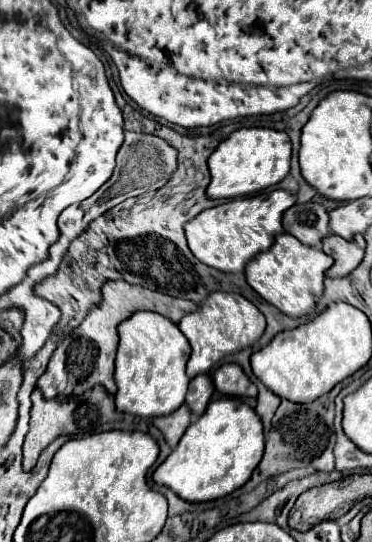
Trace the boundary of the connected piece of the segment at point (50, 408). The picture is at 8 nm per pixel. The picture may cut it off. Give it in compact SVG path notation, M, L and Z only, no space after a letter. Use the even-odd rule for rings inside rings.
M40 389L32 391L32 419L30 419L30 431L24 439L24 469L32 471L36 465L36 459L40 453L60 435L66 435L66 431L74 431L70 427L70 403L58 403L58 399L44 399Z

